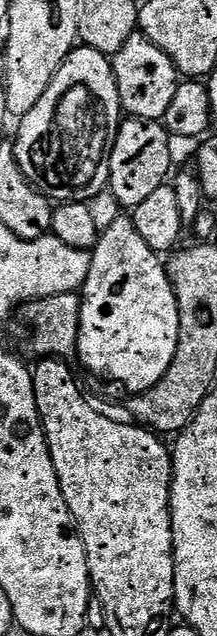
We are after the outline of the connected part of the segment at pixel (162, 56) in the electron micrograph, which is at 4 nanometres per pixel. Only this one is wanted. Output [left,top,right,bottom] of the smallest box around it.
[112,32,180,119]

